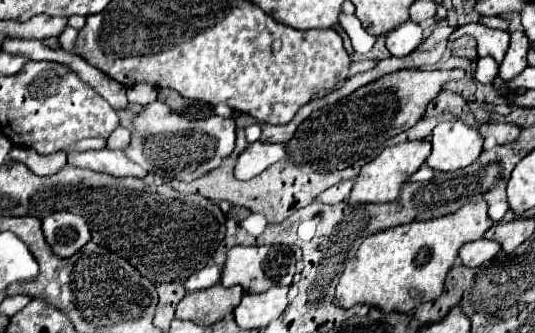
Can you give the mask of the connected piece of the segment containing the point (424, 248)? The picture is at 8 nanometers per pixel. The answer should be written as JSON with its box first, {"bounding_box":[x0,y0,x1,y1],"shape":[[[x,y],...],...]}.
{"bounding_box":[333,201,493,313],"shape":[[[479,201],[479,203],[469,203],[463,209],[459,209],[453,215],[447,217],[439,217],[433,221],[417,221],[417,223],[407,223],[407,225],[397,225],[385,231],[379,231],[375,235],[369,235],[361,247],[355,253],[355,259],[347,263],[341,281],[337,283],[335,289],[335,297],[333,303],[337,307],[353,307],[355,303],[365,303],[371,307],[377,307],[381,311],[399,311],[399,313],[409,313],[411,309],[415,309],[419,303],[427,303],[433,301],[435,297],[439,297],[443,293],[443,283],[445,277],[449,273],[449,269],[453,267],[459,249],[473,239],[481,239],[487,229],[493,225],[493,221],[487,217],[487,203]]]}

